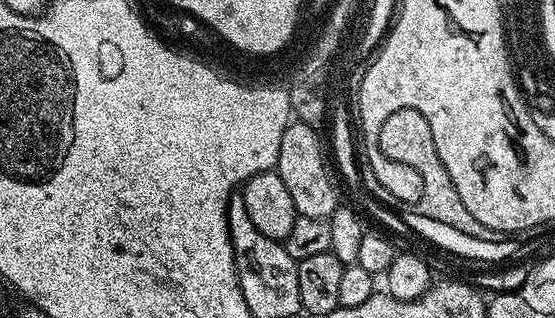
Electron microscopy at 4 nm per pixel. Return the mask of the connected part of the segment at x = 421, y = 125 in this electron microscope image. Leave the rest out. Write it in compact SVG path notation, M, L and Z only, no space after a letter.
M401 108L400 111L395 111L392 115L389 115L389 118L385 119L385 123L381 125L378 146L381 147L382 154L386 158L397 163L404 163L421 175L423 183L421 199L416 201L413 206L417 214L446 223L466 233L466 235L473 235L478 239L485 241L504 240L505 235L501 231L485 227L484 224L474 219L469 209L465 207L461 195L458 195L454 183L449 179L448 169L442 163L440 155L437 154L429 121L425 119L425 115L422 115L421 112L415 108Z

